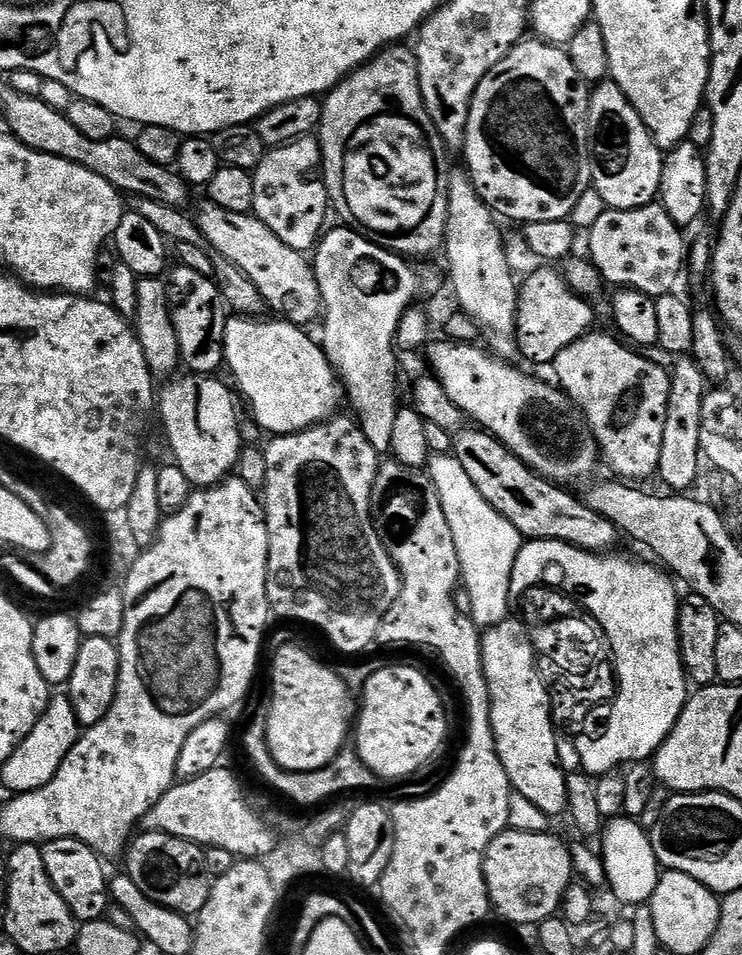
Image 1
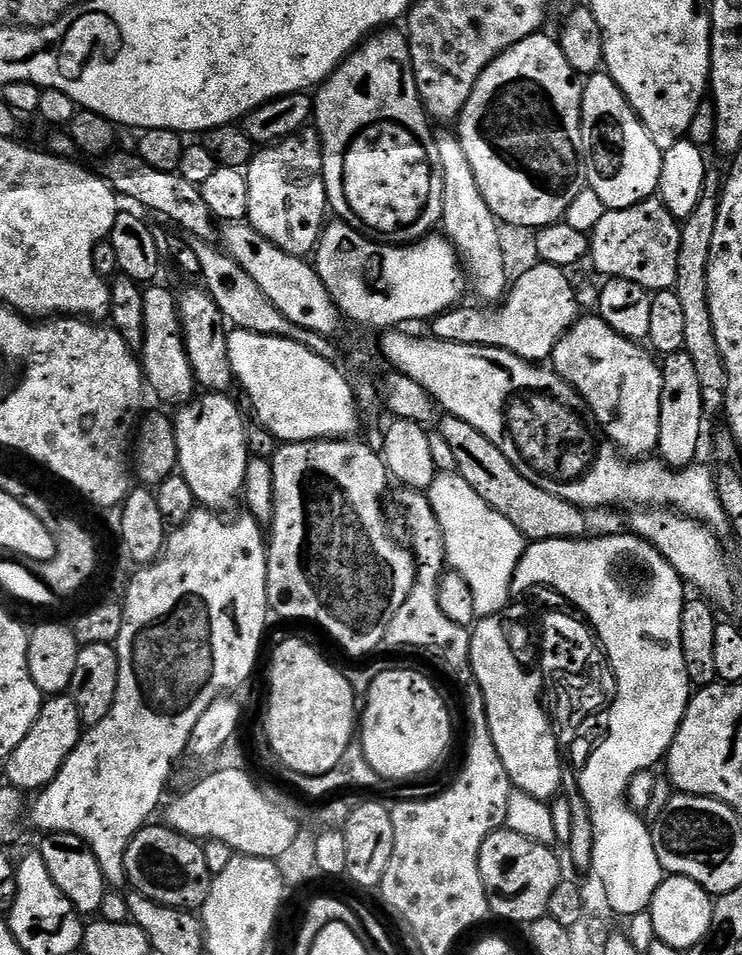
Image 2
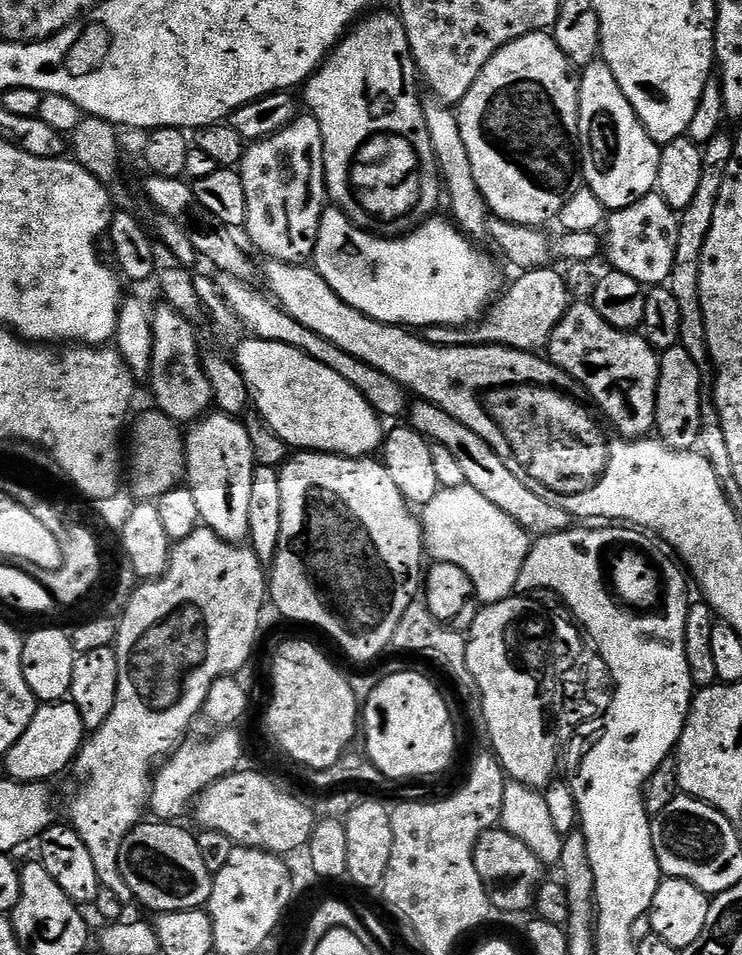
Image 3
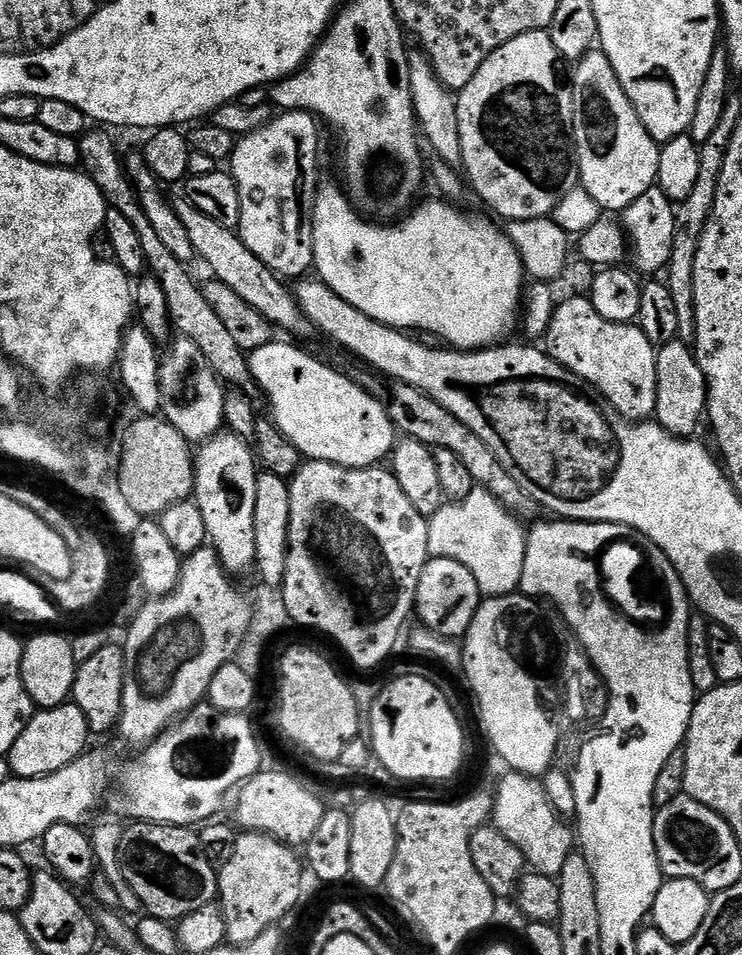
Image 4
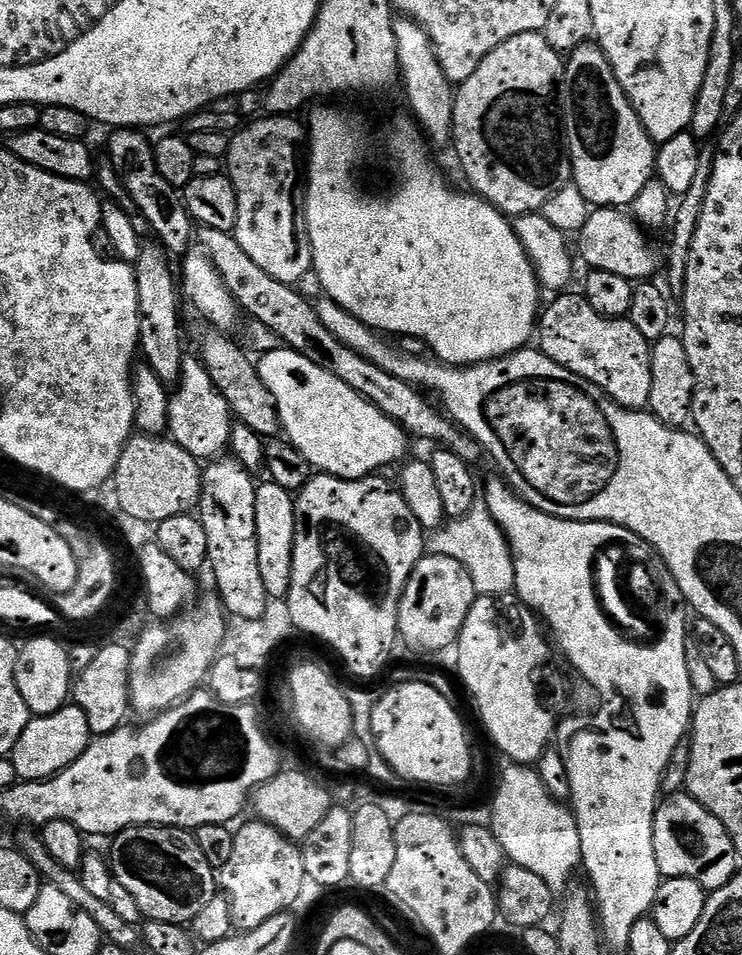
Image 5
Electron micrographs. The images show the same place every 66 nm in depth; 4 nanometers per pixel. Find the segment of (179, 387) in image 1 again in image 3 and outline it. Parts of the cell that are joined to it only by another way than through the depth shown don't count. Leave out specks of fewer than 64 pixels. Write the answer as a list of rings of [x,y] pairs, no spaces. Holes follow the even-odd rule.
[[[219,410],[201,416],[189,428],[192,429],[187,429],[184,441],[186,486],[190,494],[194,494],[203,527],[209,528],[223,540],[247,541],[250,530],[250,489],[254,487],[254,474],[258,467],[254,450],[250,447],[250,434],[246,434],[243,423],[237,417]]]

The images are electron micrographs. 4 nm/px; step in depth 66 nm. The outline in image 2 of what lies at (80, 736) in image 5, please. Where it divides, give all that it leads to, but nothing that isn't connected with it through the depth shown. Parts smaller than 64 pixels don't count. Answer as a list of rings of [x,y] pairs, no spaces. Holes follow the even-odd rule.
[[[61,694],[59,696],[50,696],[45,699],[42,710],[30,726],[30,734],[18,742],[18,746],[8,755],[6,767],[8,767],[7,783],[13,788],[21,790],[39,790],[46,785],[62,770],[66,758],[78,746],[82,735],[82,725],[78,706],[74,706],[71,695]]]

